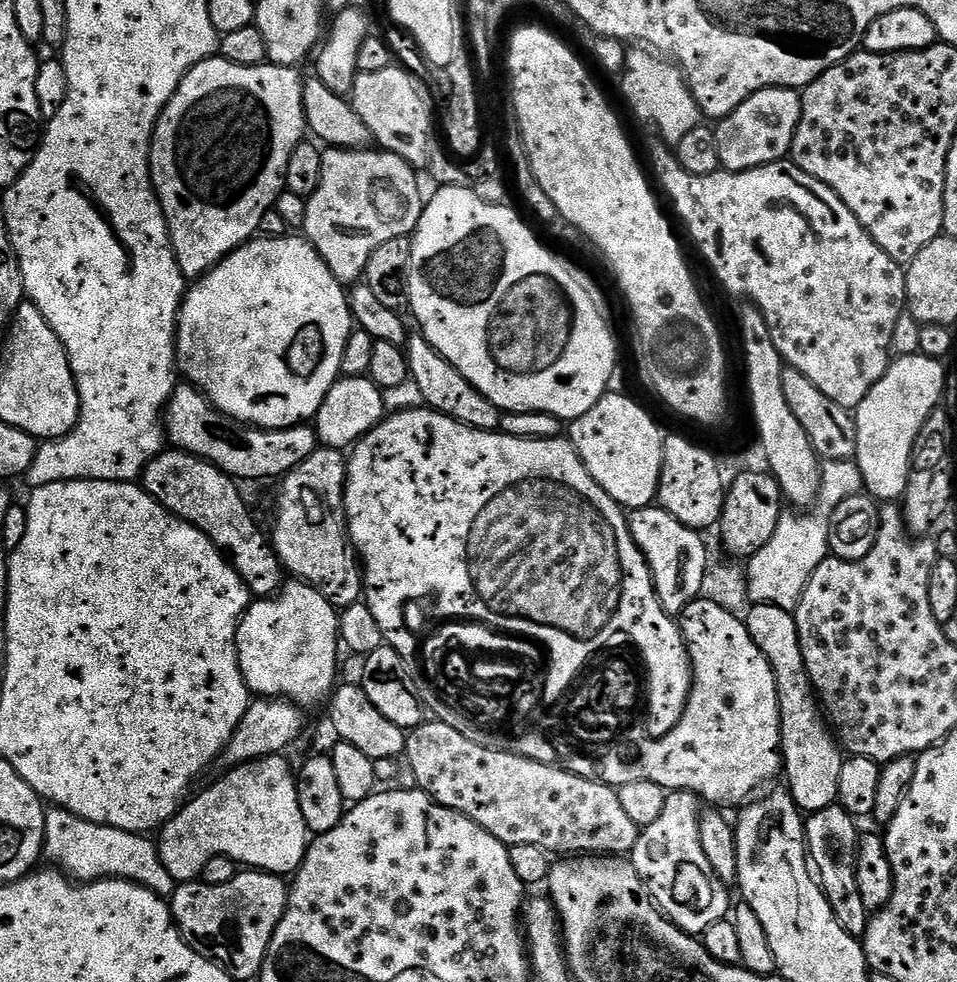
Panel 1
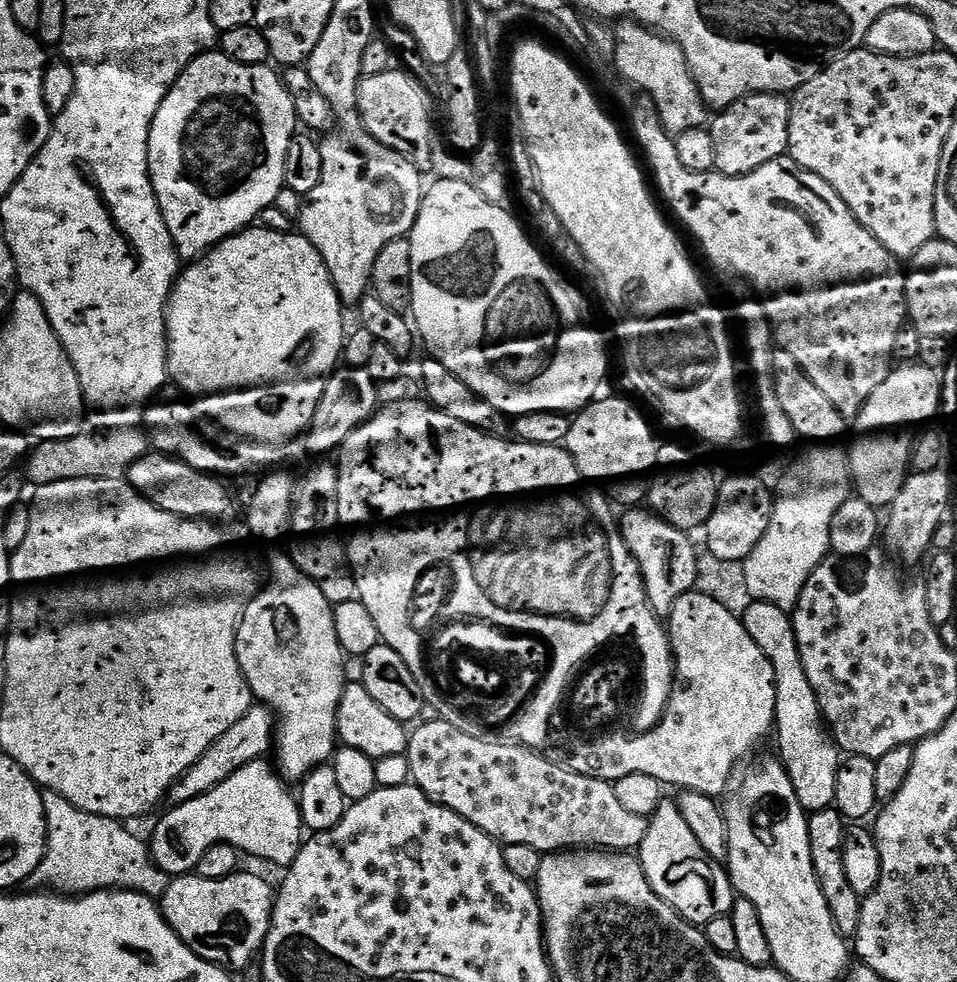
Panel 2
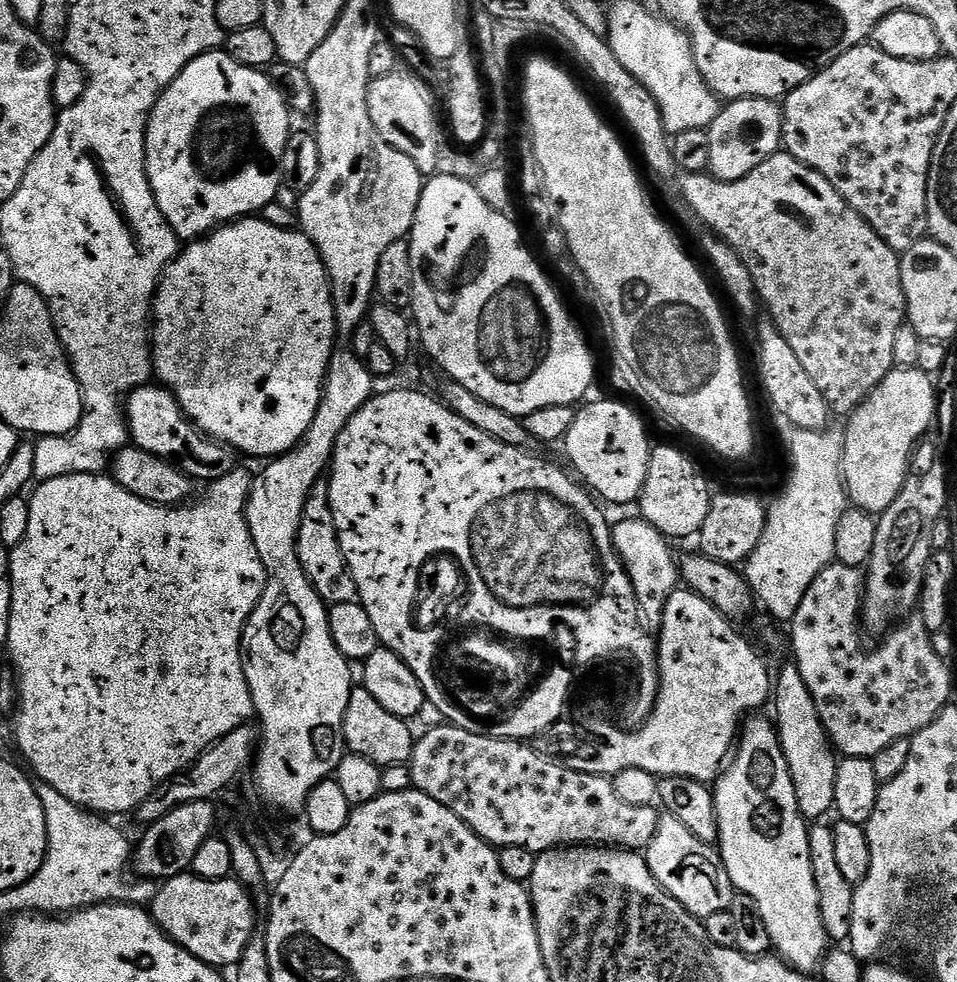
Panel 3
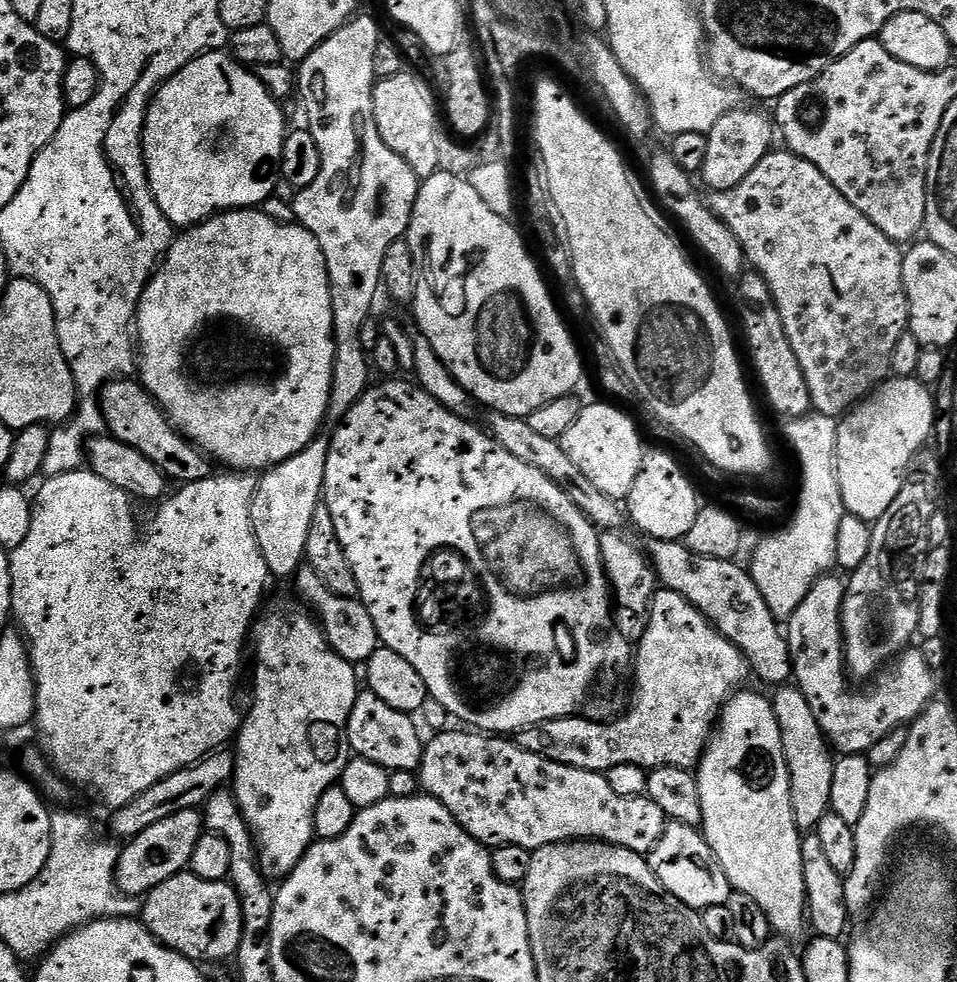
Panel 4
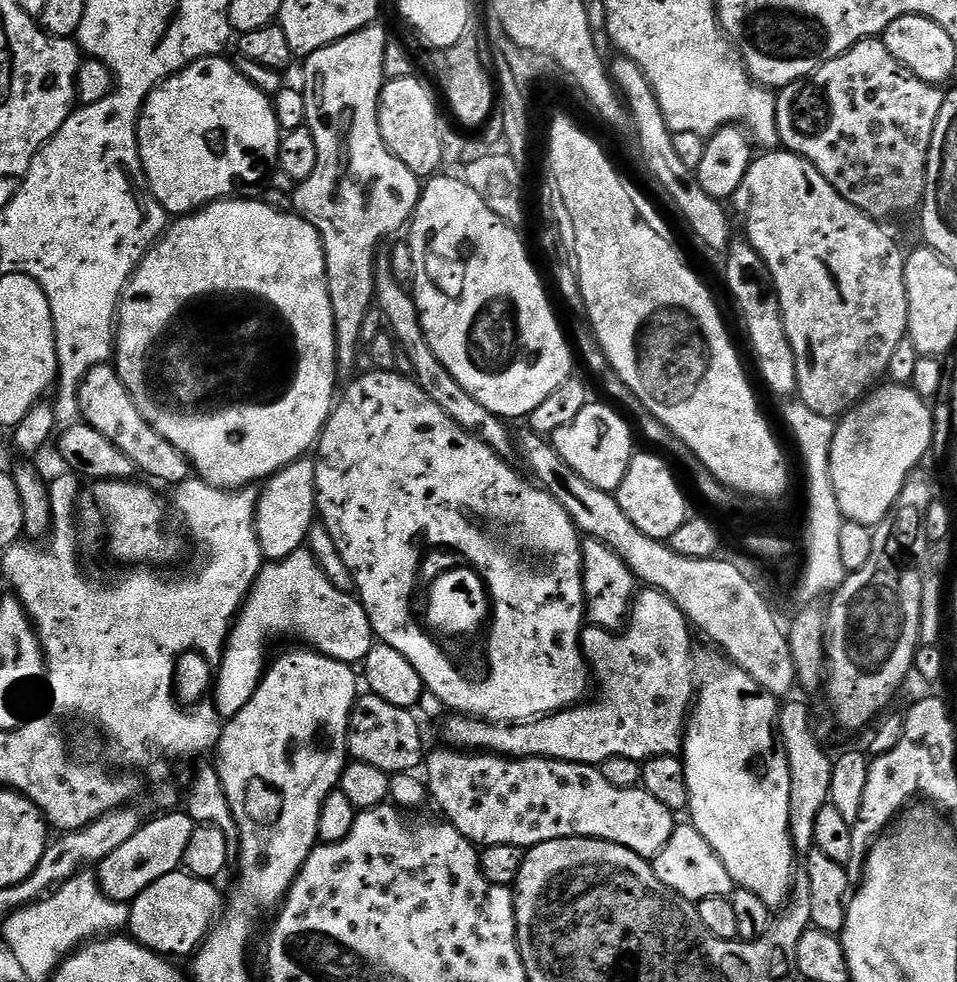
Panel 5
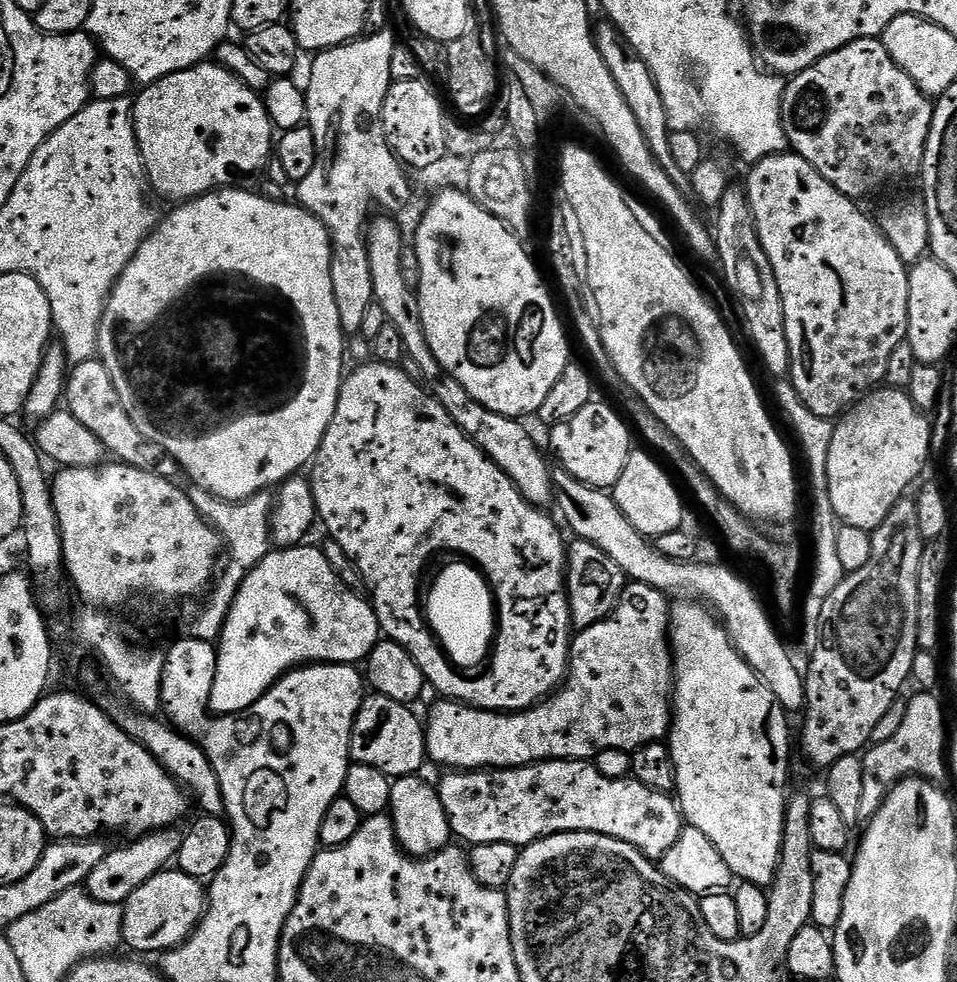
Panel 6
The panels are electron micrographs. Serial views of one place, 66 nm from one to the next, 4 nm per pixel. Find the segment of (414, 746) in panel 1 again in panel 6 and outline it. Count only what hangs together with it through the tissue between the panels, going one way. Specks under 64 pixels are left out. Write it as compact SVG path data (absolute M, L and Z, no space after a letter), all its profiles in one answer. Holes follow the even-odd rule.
M542 760L521 768L448 770L443 775L438 780L442 810L446 810L453 837L465 840L460 842L468 846L490 842L523 846L554 834L593 832L633 844L645 858L658 862L686 827L679 803L669 793L650 790L650 786L631 778L605 778L598 774L595 763L586 760Z

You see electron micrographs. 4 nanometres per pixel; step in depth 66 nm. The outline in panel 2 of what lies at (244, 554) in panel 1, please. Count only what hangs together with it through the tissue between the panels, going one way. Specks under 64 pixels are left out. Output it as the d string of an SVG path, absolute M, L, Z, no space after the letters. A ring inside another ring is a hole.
M148 450L134 461L128 468L126 483L154 506L187 520L221 522L232 512L232 496L221 477L194 470L194 466L155 450Z

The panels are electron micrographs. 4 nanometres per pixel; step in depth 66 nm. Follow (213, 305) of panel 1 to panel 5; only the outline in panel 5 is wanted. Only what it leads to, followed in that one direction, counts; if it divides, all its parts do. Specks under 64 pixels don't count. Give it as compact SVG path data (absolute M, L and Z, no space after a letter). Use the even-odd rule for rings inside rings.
M256 198L216 200L213 204L207 204L206 207L199 208L196 212L179 217L157 240L156 245L144 255L144 261L136 268L136 273L124 288L123 299L127 302L121 303L118 309L118 327L114 332L114 367L118 378L122 378L122 382L128 387L128 392L134 398L142 418L146 418L146 422L150 422L150 426L154 426L154 430L158 430L158 434L162 434L162 438L166 438L166 442L170 442L170 446L177 448L188 459L189 465L199 479L206 481L207 484L213 484L216 488L229 490L239 490L255 485L257 482L263 482L276 472L283 470L287 464L293 464L305 454L311 453L314 445L320 439L328 417L332 415L334 401L338 396L338 388L336 392L336 380L338 381L336 331L334 330L334 314L330 306L326 254L322 246L322 238L318 234L318 230L314 230L314 226L310 226L310 222L297 216L295 211L279 212L278 209L271 208L270 205L263 204L260 200L252 199ZM212 288L237 288L243 292L260 292L260 296L268 296L268 300L272 300L272 304L278 305L283 310L284 316L288 316L288 320L292 320L292 328L296 328L296 340L300 340L300 380L296 380L296 388L292 388L292 396L288 396L288 400L284 400L284 404L276 404L276 408L236 408L236 412L224 412L224 416L172 416L172 412L160 412L160 408L156 408L154 397L148 393L148 388L144 388L144 352L148 352L148 344L152 344L156 330L160 329L162 324L168 324L168 316L172 316L172 312L176 312L176 308L180 308L180 304L184 304L184 300L189 300L192 296L200 296L200 292L212 292Z

